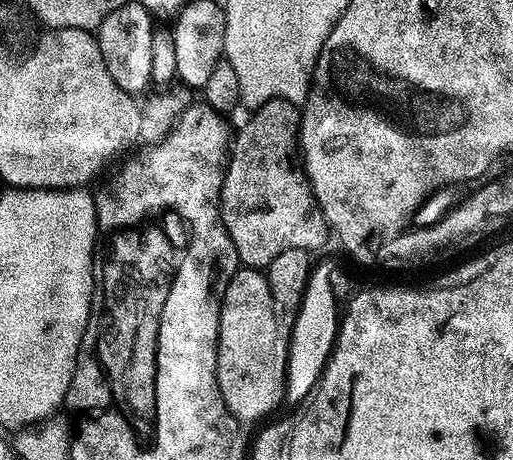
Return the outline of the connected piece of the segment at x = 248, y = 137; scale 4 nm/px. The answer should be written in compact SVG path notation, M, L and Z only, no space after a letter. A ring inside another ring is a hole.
M271 99L252 110L248 116L249 122L238 133L236 130L231 141L231 152L221 188L221 222L229 232L238 262L250 269L264 270L275 259L275 255L283 255L283 251L316 251L331 237L331 230L321 212L315 211L313 188L309 186L309 179L297 158L301 109L294 102Z

